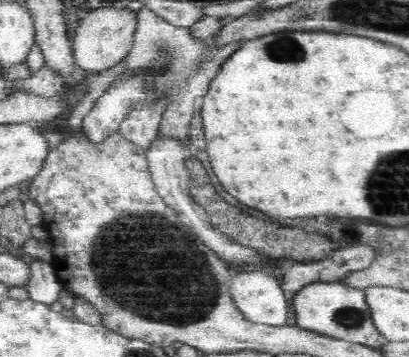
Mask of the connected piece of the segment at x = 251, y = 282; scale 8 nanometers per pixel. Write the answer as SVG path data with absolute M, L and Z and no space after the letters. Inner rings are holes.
M248 270L234 273L229 292L249 322L270 327L284 325L288 317L287 301L278 276L272 272Z

